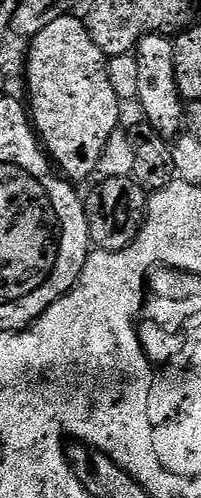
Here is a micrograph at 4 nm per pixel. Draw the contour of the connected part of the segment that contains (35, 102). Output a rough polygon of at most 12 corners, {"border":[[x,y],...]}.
{"border":[[85,19],[28,50],[30,122],[65,179],[96,174],[121,125]]}

